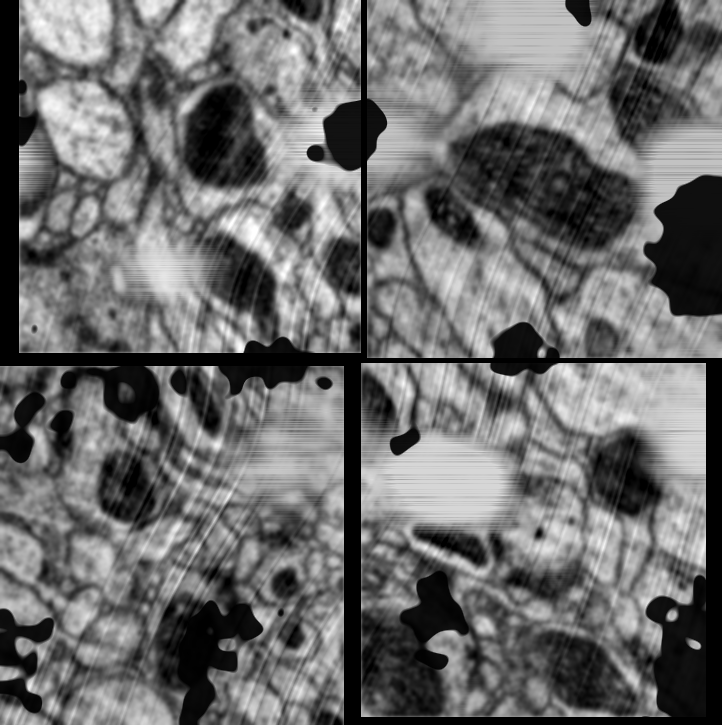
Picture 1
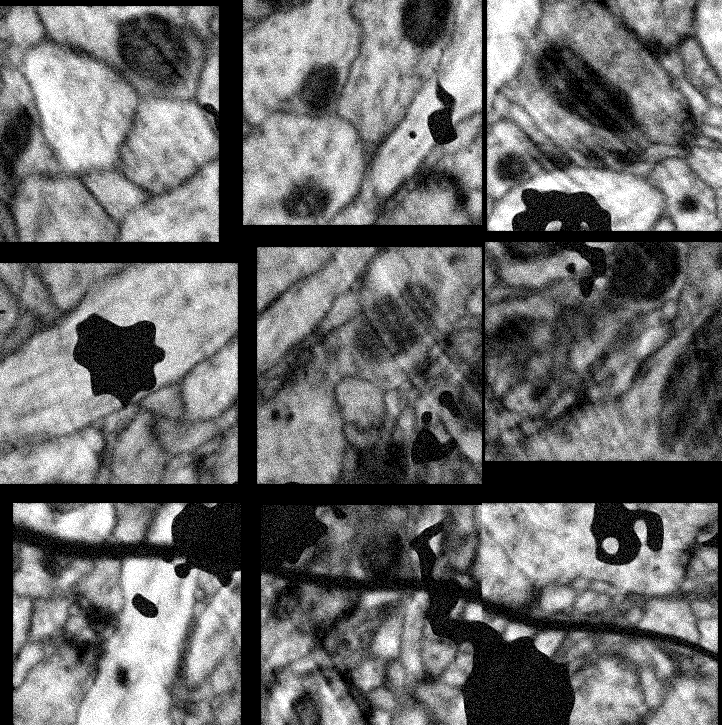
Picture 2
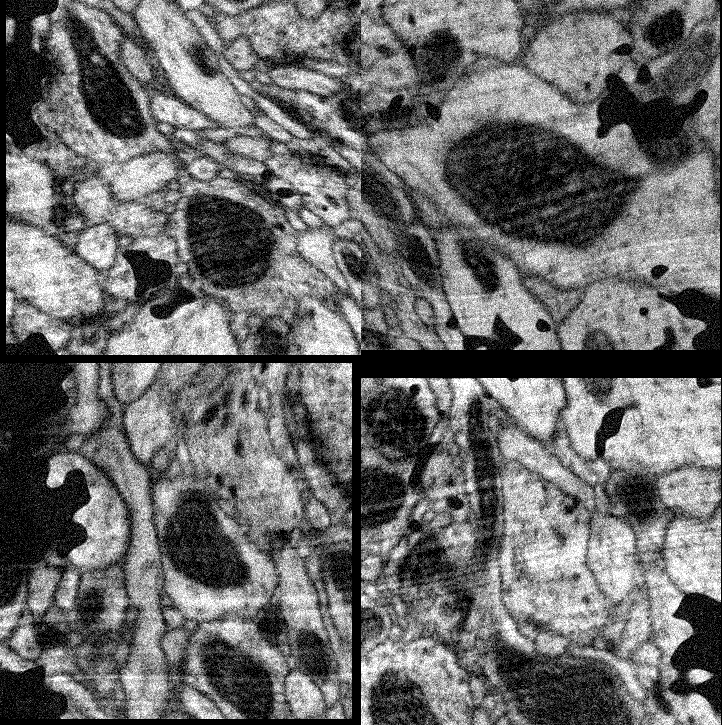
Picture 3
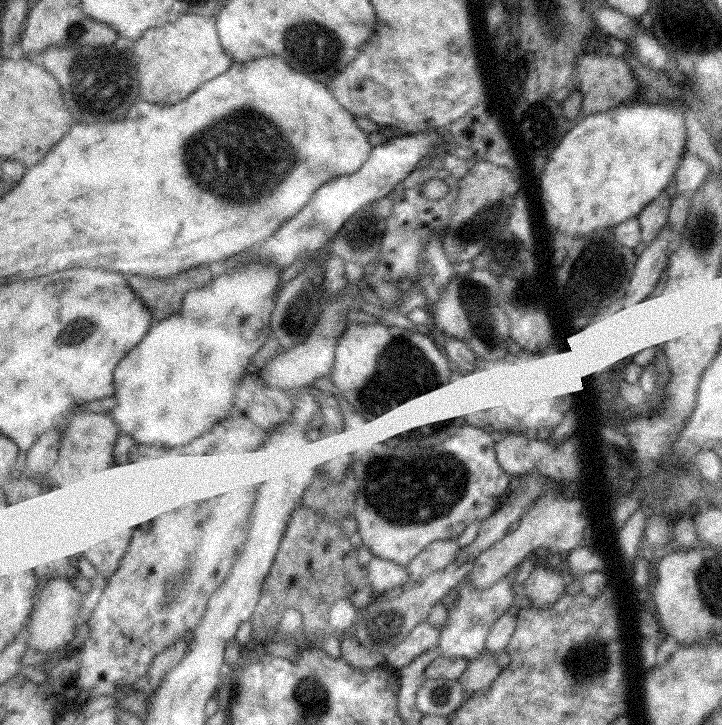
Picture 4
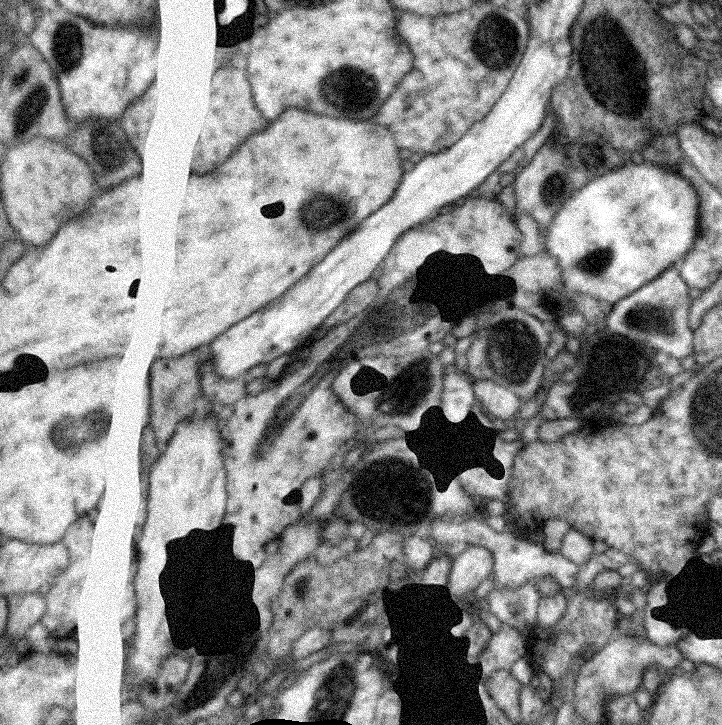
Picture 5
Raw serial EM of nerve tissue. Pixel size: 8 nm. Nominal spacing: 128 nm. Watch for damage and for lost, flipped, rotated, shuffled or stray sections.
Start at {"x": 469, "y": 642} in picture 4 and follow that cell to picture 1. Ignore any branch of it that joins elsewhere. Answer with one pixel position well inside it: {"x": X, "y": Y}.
{"x": 277, "y": 578}

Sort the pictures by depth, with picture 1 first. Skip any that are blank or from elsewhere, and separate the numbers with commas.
1, 3, 4, 5, 2

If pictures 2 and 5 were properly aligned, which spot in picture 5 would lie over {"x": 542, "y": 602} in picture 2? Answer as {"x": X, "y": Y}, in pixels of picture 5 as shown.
{"x": 575, "y": 569}

